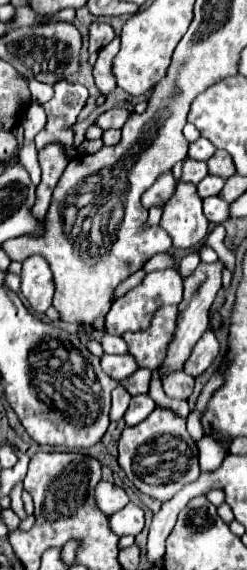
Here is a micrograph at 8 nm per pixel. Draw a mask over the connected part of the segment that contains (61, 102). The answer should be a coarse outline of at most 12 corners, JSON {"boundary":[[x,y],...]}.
{"boundary":[[67,80],[53,84],[43,104],[45,128],[35,136],[37,150],[63,144],[77,156],[71,126],[89,92]]}

